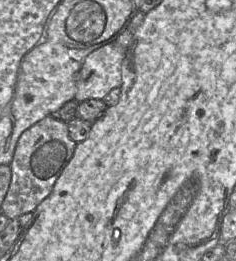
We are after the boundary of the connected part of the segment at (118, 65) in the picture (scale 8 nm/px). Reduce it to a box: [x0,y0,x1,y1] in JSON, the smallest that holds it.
[74,42,127,102]

